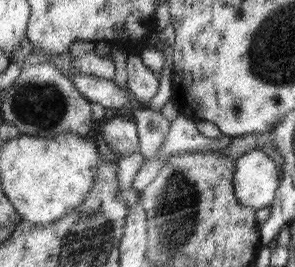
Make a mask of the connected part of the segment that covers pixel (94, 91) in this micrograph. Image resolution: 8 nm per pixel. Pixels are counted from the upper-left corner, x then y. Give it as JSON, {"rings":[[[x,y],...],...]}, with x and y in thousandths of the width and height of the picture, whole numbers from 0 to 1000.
{"rings":[[[244,285],[258,326],[312,386],[373,408],[407,408],[441,386],[451,348],[437,330],[400,322],[386,300],[359,300],[329,285]]]}

